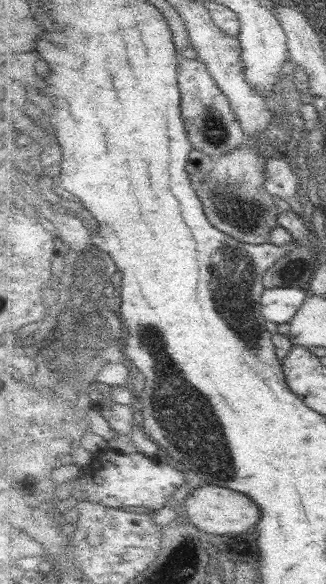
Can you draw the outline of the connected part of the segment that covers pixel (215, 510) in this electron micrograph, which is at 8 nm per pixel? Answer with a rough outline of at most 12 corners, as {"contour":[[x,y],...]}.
{"contour":[[208,484],[187,499],[190,524],[209,534],[256,531],[263,509]]}

